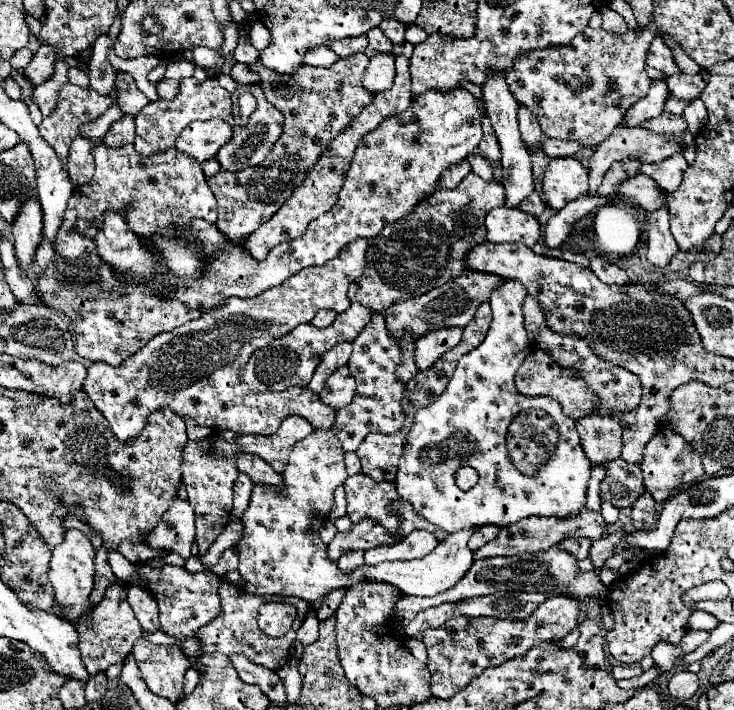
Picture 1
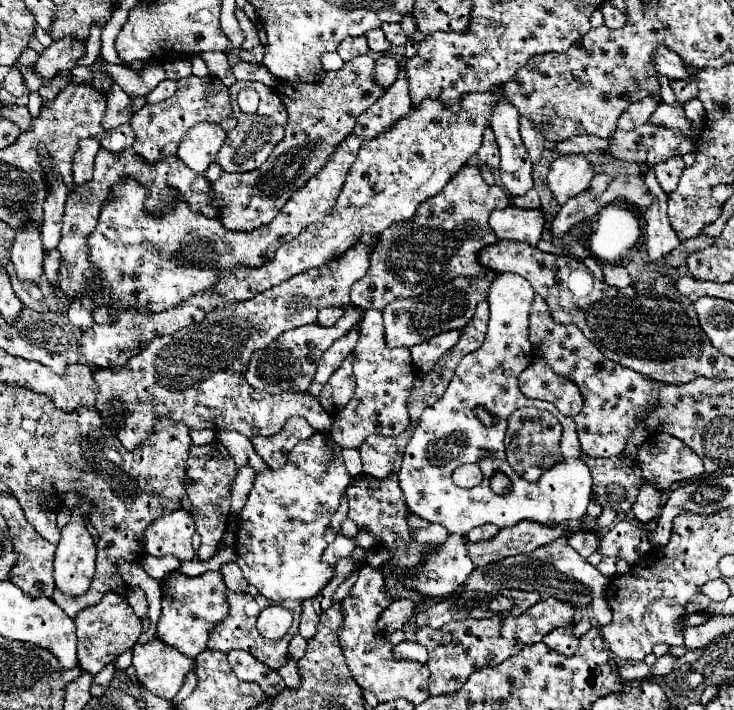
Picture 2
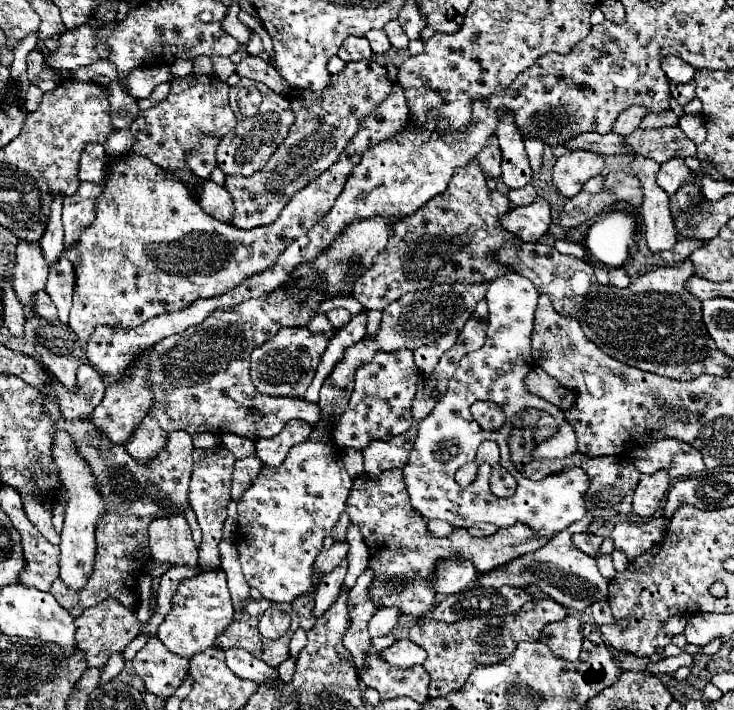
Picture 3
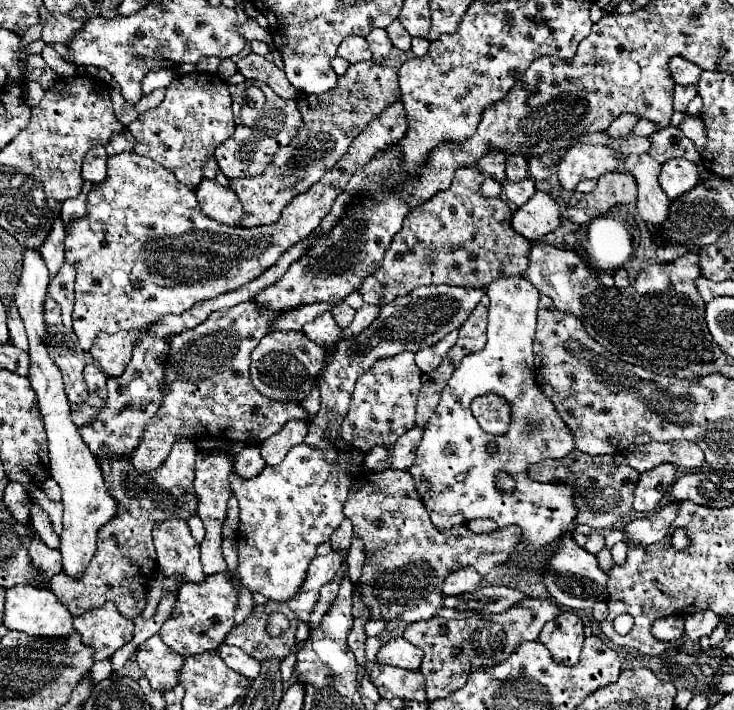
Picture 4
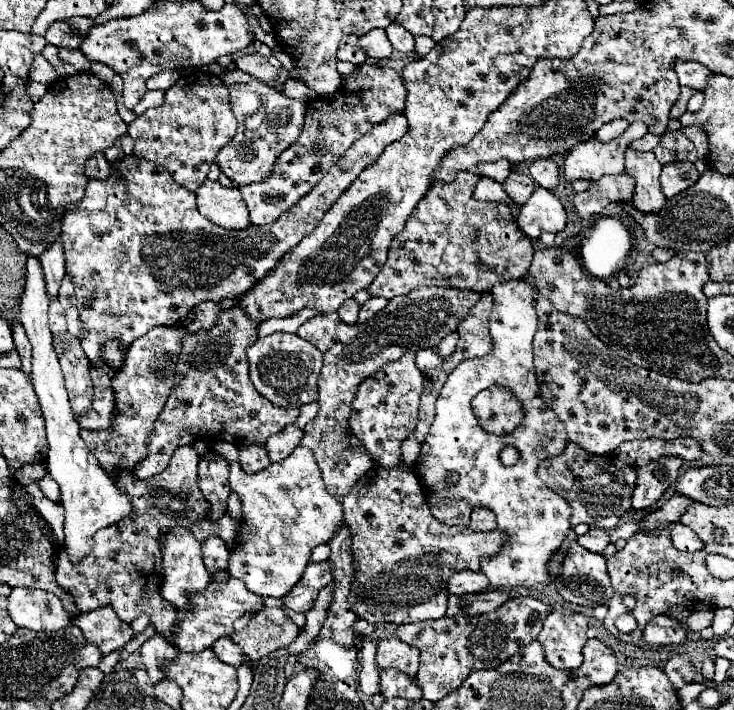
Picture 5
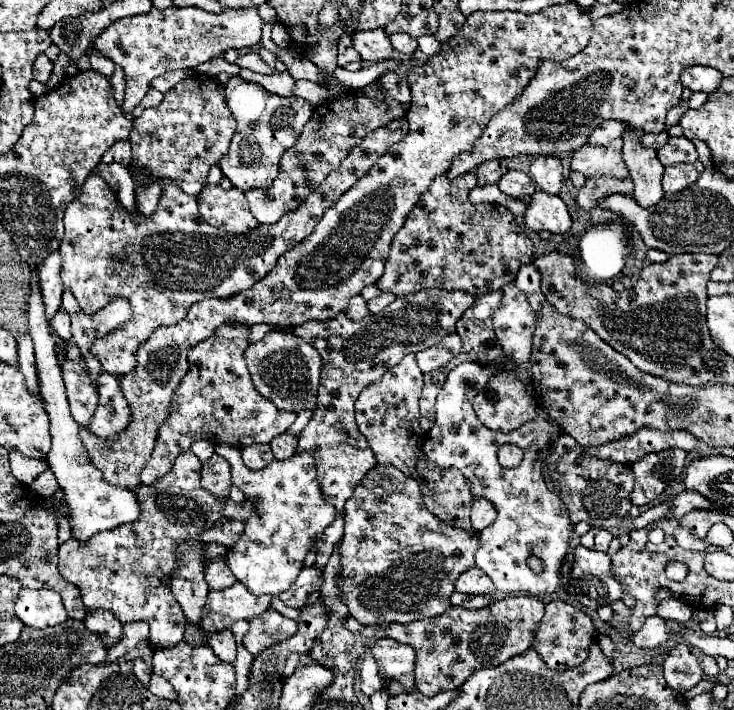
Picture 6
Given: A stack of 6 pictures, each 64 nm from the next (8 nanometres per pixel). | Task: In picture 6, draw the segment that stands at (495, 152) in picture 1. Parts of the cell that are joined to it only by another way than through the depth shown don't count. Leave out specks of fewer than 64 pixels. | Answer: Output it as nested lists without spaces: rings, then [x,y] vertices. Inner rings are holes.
[[[488,160],[484,164],[480,164],[476,168],[476,178],[478,178],[478,186],[484,184],[496,184],[500,180],[500,176],[504,176],[504,172],[508,172],[506,162],[502,160]]]

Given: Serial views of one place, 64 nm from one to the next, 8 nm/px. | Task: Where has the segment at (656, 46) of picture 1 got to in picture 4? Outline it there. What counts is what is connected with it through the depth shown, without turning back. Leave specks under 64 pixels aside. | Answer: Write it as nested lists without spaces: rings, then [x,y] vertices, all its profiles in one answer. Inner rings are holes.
[[[674,56],[670,62],[668,62],[668,68],[672,72],[672,78],[676,84],[682,84],[682,86],[688,86],[688,84],[696,84],[698,78],[700,78],[700,68],[680,56]]]

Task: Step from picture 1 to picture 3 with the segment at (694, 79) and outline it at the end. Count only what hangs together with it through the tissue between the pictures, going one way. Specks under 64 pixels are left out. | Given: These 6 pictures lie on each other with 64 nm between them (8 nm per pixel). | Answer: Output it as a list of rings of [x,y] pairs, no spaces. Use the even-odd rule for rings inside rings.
[[[688,82],[688,84],[670,84],[670,92],[672,92],[672,98],[676,98],[680,106],[684,106],[690,100],[696,98],[696,84],[694,82]]]

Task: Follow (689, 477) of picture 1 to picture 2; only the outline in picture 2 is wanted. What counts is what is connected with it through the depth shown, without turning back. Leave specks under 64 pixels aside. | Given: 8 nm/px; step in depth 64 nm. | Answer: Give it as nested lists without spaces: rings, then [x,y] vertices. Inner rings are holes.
[[[666,432],[650,438],[648,447],[639,449],[636,462],[644,480],[654,484],[660,492],[670,490],[676,482],[690,482],[694,476],[704,474],[700,456],[696,456],[682,440],[668,436]]]

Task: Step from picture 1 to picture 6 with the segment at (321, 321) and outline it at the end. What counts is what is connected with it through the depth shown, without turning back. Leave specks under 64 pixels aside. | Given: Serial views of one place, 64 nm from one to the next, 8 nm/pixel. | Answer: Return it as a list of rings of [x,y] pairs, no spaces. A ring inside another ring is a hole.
[[[358,294],[358,296],[352,296],[352,300],[348,302],[348,308],[344,310],[344,314],[350,318],[350,320],[362,320],[368,310],[366,310],[366,300]]]

